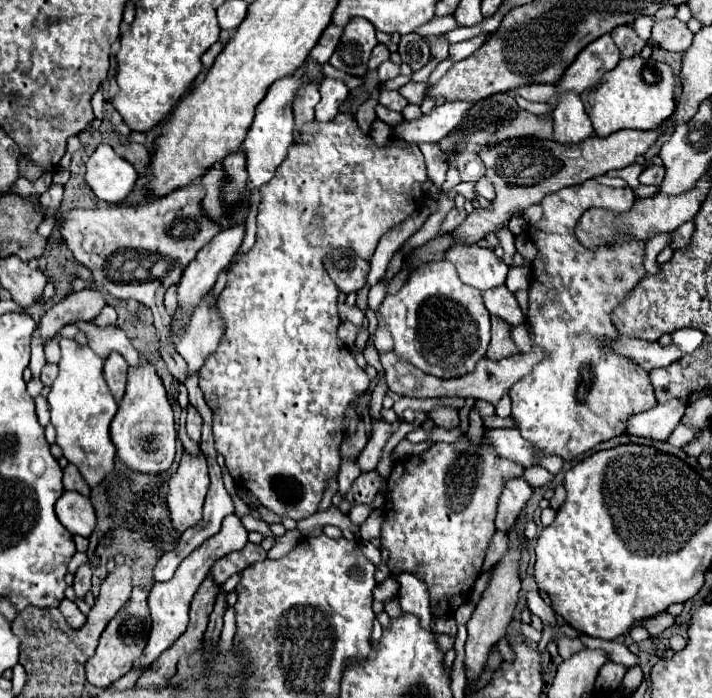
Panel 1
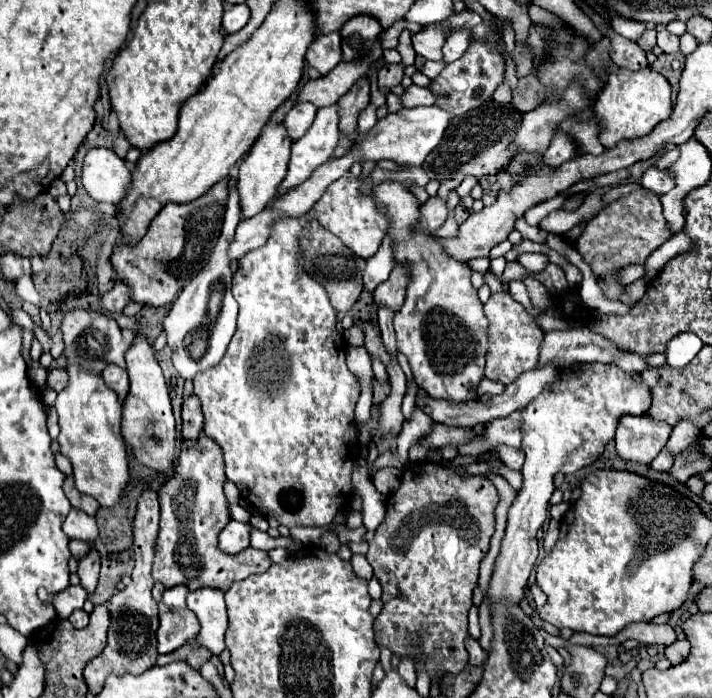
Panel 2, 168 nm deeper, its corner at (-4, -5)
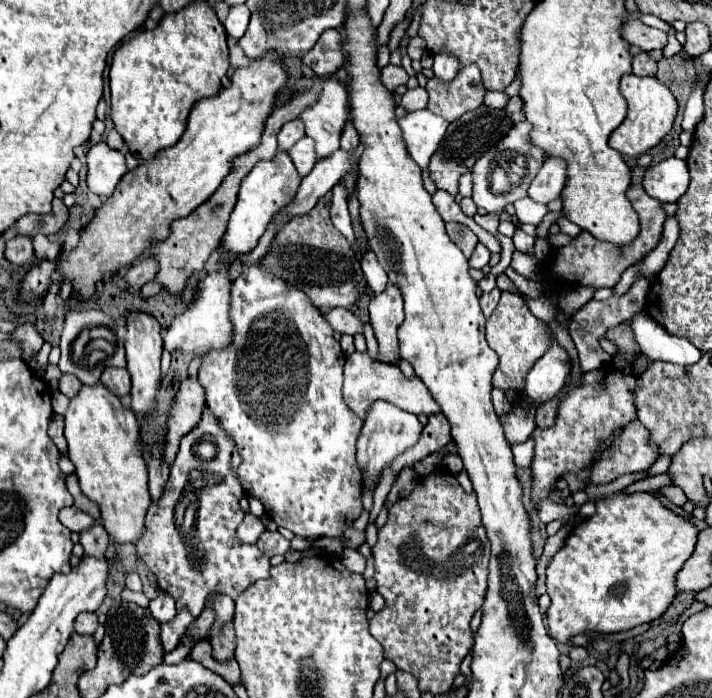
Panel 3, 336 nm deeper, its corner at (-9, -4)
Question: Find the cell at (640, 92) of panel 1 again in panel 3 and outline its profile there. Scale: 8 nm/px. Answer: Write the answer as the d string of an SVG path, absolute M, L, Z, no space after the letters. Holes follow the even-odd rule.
M632 73L622 77L620 93L628 101L628 115L622 125L610 135L610 147L622 155L638 157L656 147L670 133L676 117L676 99L670 89L662 85L656 77L638 77Z

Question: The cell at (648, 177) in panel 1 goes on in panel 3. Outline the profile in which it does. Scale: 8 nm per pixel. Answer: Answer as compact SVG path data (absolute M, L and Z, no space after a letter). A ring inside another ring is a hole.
M670 157L646 169L642 187L650 197L662 203L676 203L686 193L688 183L690 183L690 175L686 161L678 157Z

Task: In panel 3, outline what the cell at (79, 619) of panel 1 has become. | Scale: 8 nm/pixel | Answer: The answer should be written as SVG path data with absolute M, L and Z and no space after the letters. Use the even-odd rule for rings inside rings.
M80 613L76 617L76 633L80 633L80 635L94 635L96 629L98 629L96 613Z

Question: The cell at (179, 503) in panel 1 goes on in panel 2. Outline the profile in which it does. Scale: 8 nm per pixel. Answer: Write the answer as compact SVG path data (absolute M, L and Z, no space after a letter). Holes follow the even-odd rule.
M205 434L197 440L185 440L181 444L175 476L159 490L161 522L153 558L155 582L163 582L167 588L185 584L191 592L205 586L227 592L233 582L245 580L251 574L261 574L271 566L271 558L263 550L247 548L239 554L225 554L219 550L218 535L231 520L223 484L225 472L221 448Z

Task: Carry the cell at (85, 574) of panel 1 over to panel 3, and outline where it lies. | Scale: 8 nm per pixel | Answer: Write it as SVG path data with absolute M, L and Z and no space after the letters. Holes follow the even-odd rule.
M96 523L90 529L80 533L80 543L84 547L84 553L98 557L98 559L104 559L104 551L108 547L108 541L110 541L110 537L100 523Z

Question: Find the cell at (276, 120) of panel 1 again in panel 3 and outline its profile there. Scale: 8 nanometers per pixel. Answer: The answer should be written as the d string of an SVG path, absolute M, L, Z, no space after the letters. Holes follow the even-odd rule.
M278 153L272 161L262 161L258 163L244 179L242 179L242 187L238 193L238 203L230 215L228 221L228 229L218 245L218 253L220 253L220 261L226 263L234 263L238 261L242 255L250 253L256 245L258 239L264 235L266 225L272 221L272 217L294 199L294 193L298 191L302 177L298 175L292 159L288 157L288 153Z

